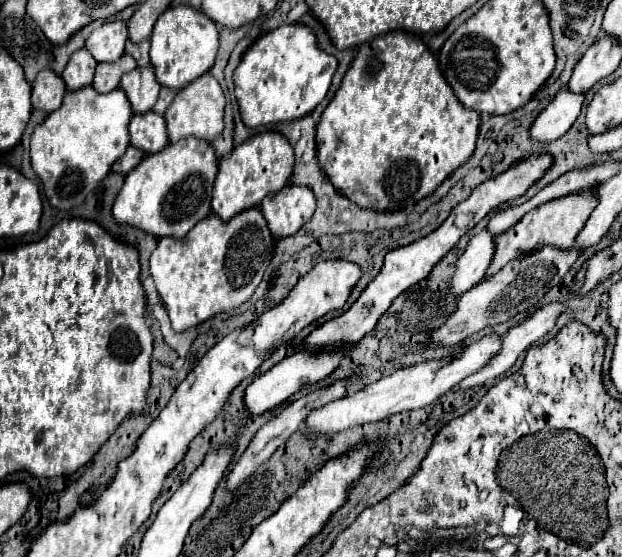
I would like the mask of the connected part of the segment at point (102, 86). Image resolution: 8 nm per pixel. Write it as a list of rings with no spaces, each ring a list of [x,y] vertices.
[[[125,54],[121,60],[113,62],[113,64],[99,64],[97,66],[97,72],[95,72],[95,78],[93,78],[93,88],[97,92],[111,92],[119,86],[121,82],[121,76],[131,72],[135,68],[135,58]]]

